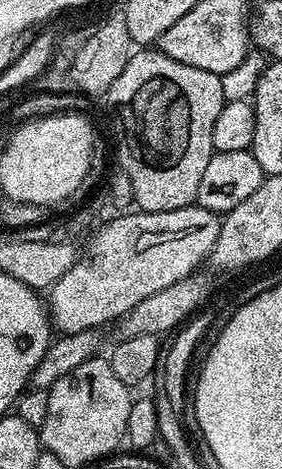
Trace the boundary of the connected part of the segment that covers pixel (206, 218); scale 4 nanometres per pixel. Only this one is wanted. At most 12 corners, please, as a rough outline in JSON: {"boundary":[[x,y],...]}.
{"boundary":[[205,207],[117,214],[47,292],[57,332],[115,324],[193,274]]}

